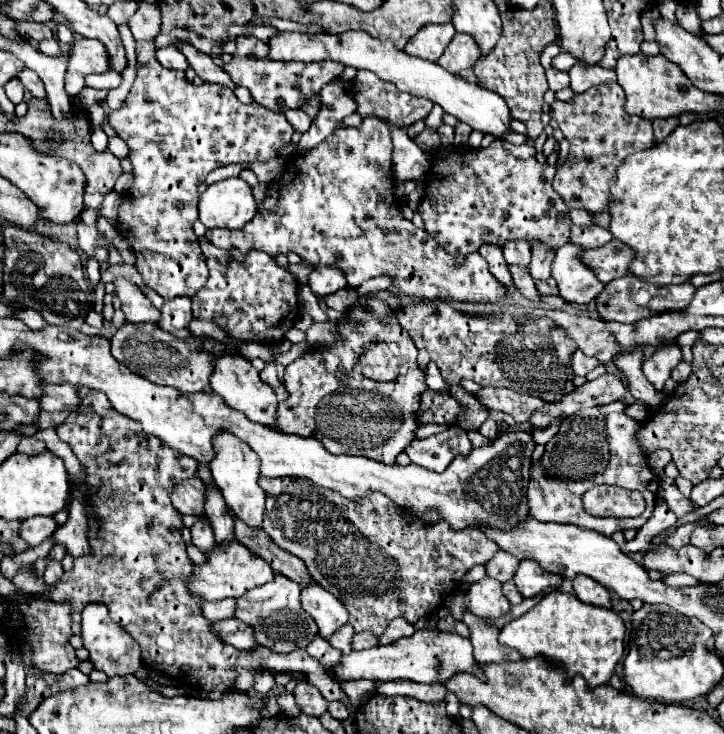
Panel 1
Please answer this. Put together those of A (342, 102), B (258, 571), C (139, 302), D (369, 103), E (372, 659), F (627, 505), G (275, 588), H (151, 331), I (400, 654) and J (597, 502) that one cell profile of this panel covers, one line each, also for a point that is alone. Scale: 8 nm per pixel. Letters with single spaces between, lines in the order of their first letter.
A
B
C
D
E I
F J
G
H

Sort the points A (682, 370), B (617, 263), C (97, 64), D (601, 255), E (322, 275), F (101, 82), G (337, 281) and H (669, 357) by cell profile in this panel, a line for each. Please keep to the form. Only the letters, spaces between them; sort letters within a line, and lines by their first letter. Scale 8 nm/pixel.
A
B D
C
E G
F
H

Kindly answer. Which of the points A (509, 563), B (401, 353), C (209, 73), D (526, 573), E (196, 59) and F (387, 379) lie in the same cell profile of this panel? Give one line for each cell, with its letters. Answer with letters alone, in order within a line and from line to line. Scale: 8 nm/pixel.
A
B F
C E
D

